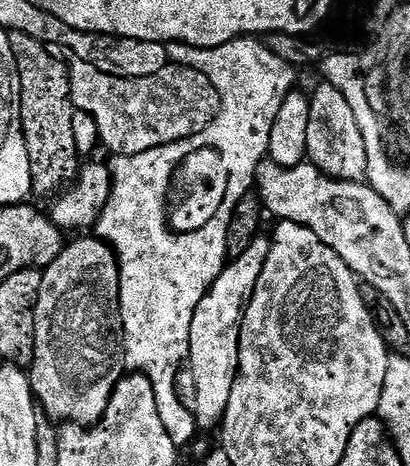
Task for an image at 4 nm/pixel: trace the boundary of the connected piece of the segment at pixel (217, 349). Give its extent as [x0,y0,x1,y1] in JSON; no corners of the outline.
[186,237,271,432]

